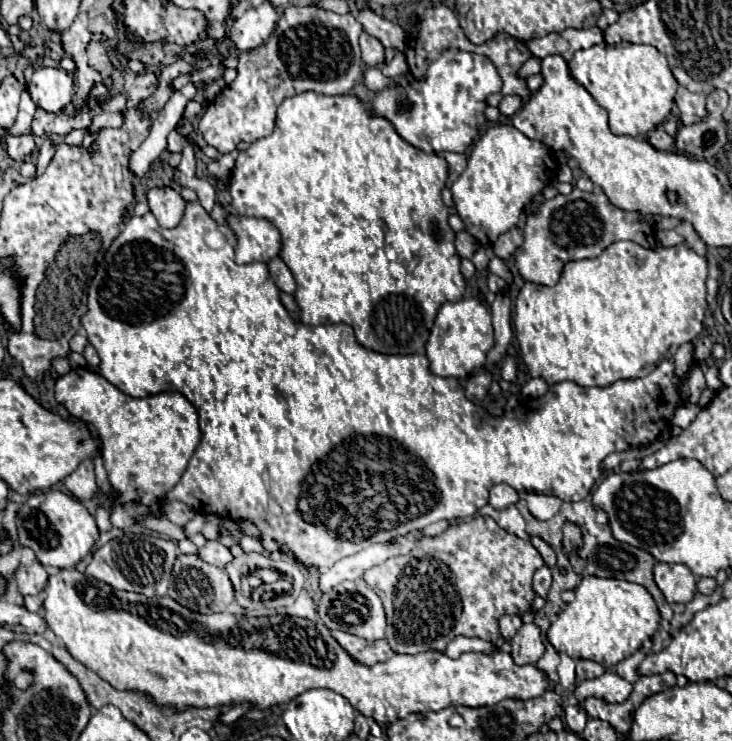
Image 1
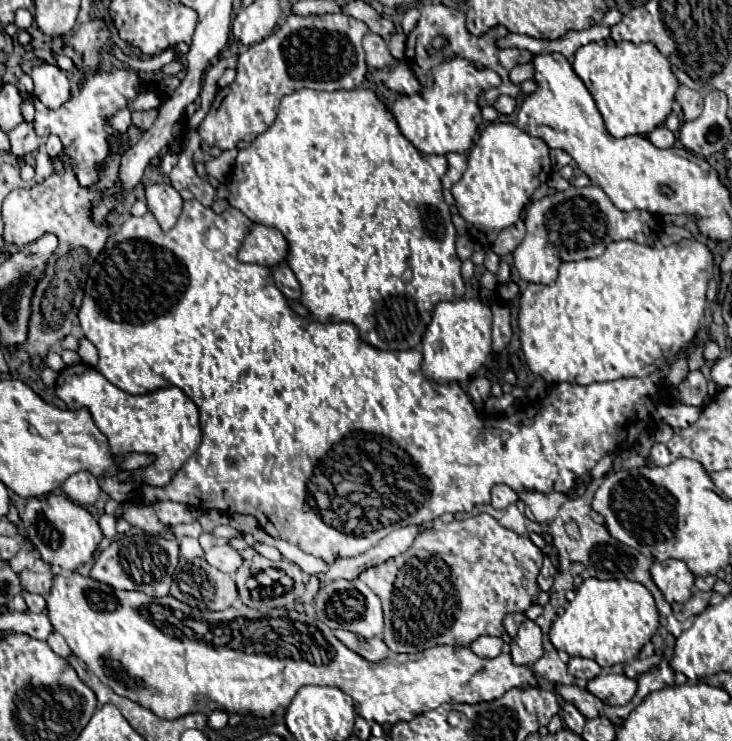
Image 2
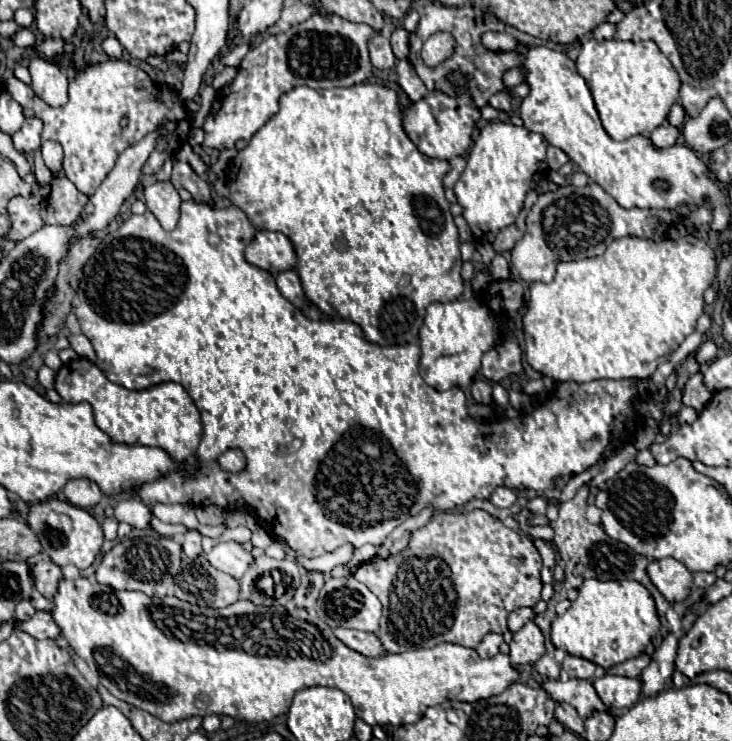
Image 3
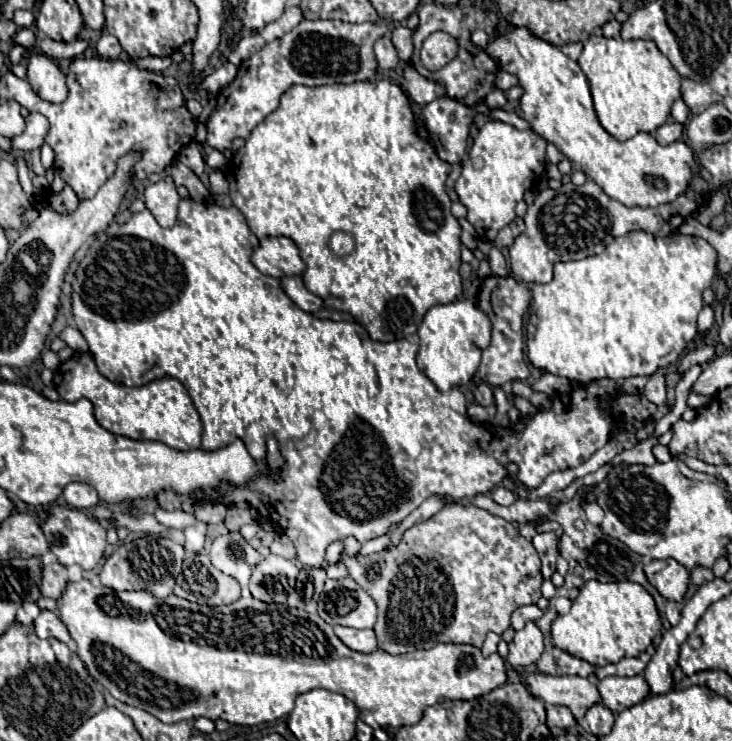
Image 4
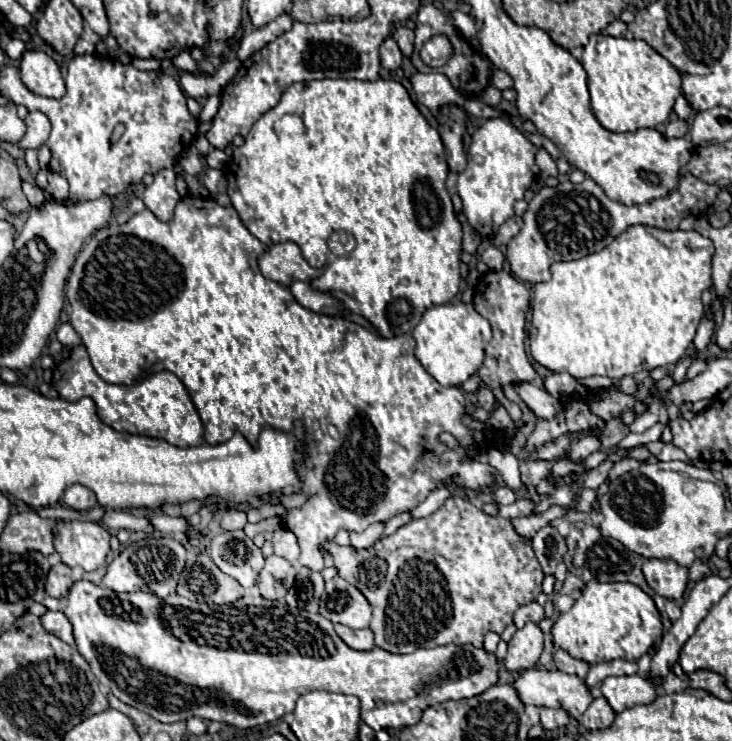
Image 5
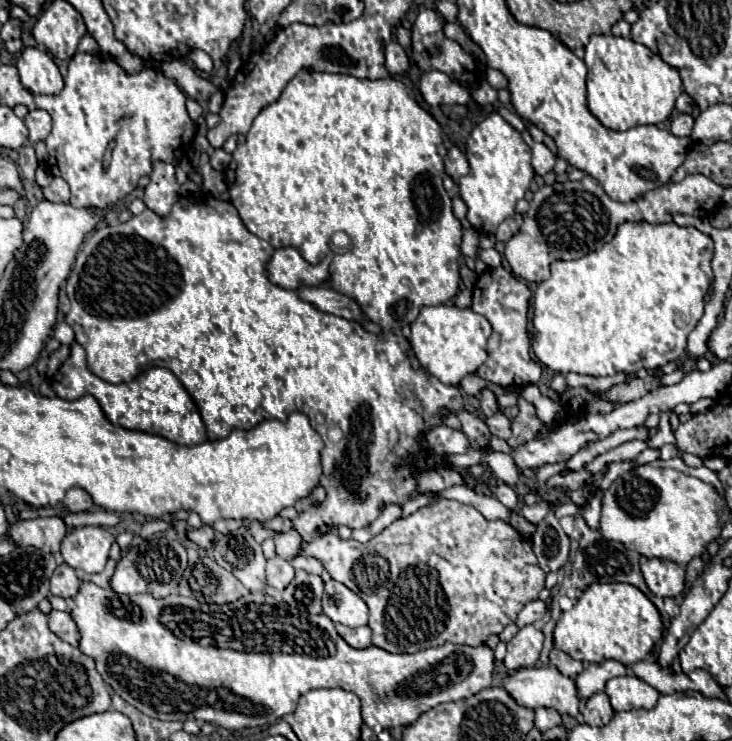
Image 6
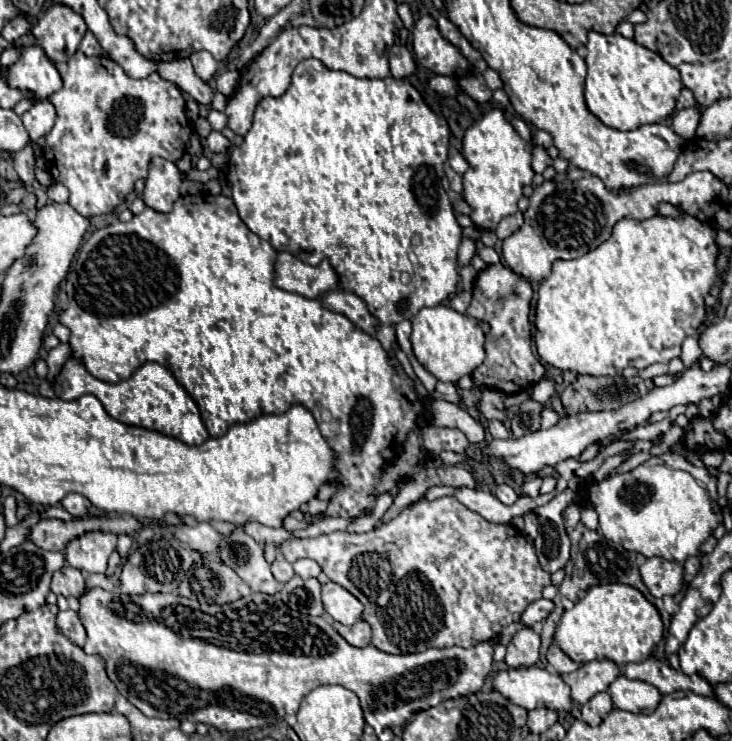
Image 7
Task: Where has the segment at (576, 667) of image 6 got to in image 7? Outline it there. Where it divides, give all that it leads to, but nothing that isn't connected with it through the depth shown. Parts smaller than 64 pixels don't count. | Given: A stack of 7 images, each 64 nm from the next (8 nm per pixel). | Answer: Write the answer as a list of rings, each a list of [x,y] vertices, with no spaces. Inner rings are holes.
[[[550,644],[548,654],[546,654],[546,660],[548,660],[548,664],[561,675],[573,672],[580,667],[566,656],[564,652],[560,652],[560,650],[556,648],[556,644]]]

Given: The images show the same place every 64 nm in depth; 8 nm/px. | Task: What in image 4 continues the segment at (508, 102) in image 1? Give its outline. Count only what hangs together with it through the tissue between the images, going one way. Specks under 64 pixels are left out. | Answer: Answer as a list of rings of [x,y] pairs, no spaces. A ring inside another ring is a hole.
[[[494,88],[494,90],[484,98],[484,102],[488,104],[490,110],[492,110],[492,108],[504,108],[504,104],[506,104],[506,96],[504,96],[502,90]]]

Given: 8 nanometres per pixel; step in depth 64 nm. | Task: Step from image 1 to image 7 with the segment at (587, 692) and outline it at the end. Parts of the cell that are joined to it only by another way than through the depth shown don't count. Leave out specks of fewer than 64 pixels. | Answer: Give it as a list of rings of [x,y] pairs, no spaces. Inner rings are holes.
[[[618,676],[610,684],[608,692],[616,708],[634,714],[652,714],[662,698],[656,686],[642,680],[630,680],[626,676]]]

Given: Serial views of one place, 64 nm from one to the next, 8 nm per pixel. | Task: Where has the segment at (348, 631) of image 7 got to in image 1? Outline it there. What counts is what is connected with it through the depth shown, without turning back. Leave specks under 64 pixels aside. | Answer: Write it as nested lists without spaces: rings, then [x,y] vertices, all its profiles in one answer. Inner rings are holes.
[[[332,630],[332,636],[340,642],[340,646],[360,664],[372,666],[376,662],[384,662],[388,658],[394,656],[392,648],[388,648],[386,640],[376,640],[376,642],[366,642],[358,636],[352,636],[348,632],[340,632],[340,630]]]

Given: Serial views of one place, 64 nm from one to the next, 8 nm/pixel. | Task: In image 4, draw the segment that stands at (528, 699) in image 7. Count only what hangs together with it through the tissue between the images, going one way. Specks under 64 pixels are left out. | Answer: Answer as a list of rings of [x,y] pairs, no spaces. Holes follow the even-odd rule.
[[[530,672],[524,678],[524,686],[530,696],[552,706],[566,706],[576,720],[582,720],[584,712],[600,702],[596,684],[580,676],[550,676],[542,672]]]

